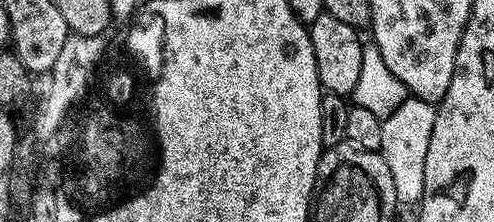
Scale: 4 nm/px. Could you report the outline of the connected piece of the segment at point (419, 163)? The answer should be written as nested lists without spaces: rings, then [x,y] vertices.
[[[409,97],[382,121],[382,145],[380,154],[390,165],[390,177],[394,180],[396,202],[400,205],[419,204],[426,185],[426,149],[430,149],[430,133],[434,133],[436,107],[415,97]]]

